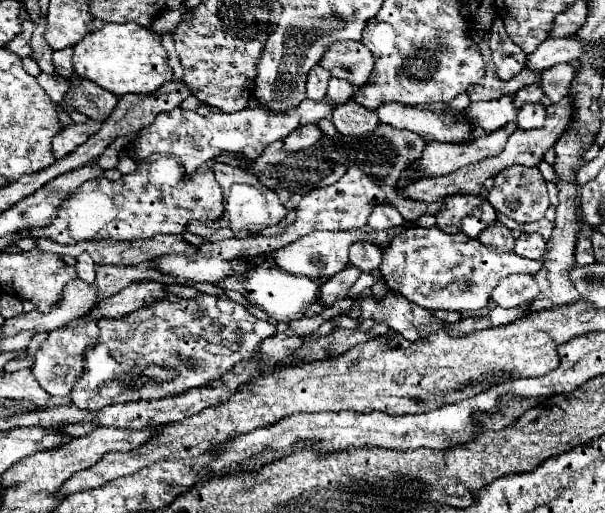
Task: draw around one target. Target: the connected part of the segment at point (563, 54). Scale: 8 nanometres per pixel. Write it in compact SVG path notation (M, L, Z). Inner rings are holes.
M546 38L538 50L526 54L526 68L534 72L542 72L550 66L562 62L580 60L586 48L576 38Z

